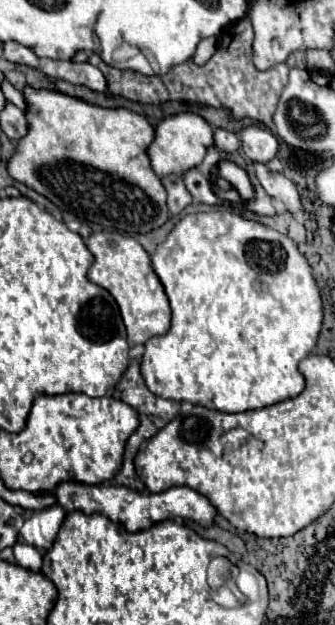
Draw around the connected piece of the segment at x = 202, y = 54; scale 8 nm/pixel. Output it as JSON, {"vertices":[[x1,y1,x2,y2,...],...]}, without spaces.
{"vertices":[[207,37,207,39,203,39,203,41,197,45,197,51,195,51,193,61,195,61,197,65,203,65,203,63,207,63,207,61,213,57,215,51,217,51,217,37]]}

